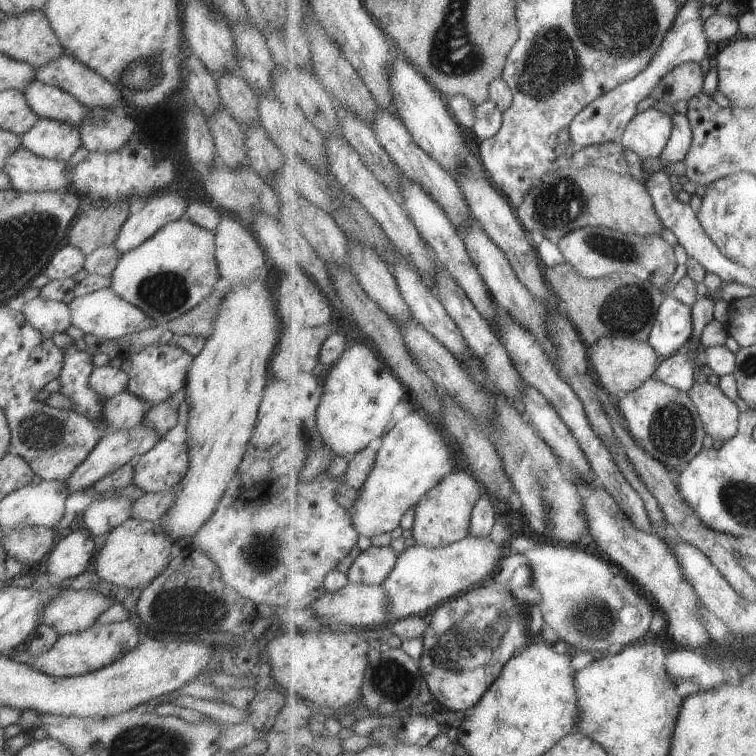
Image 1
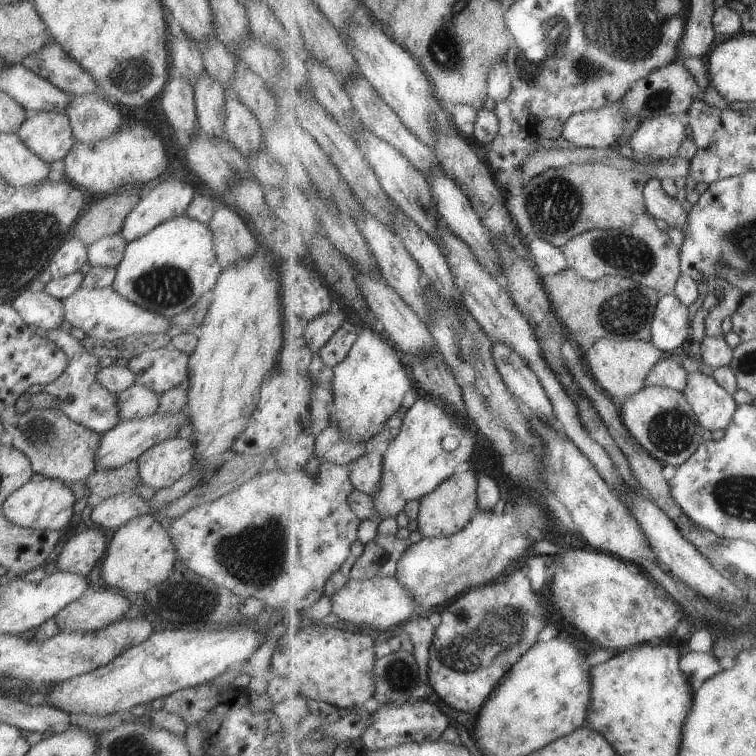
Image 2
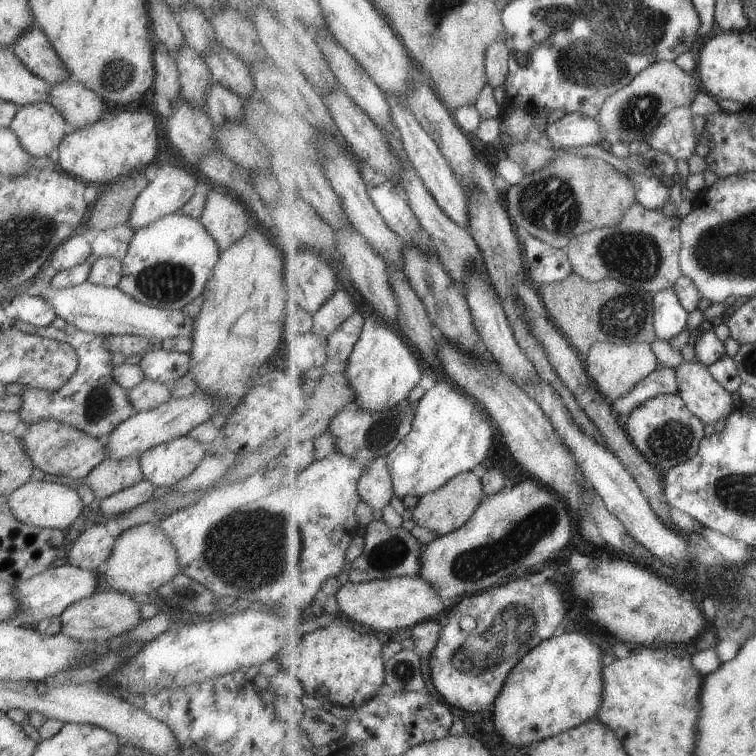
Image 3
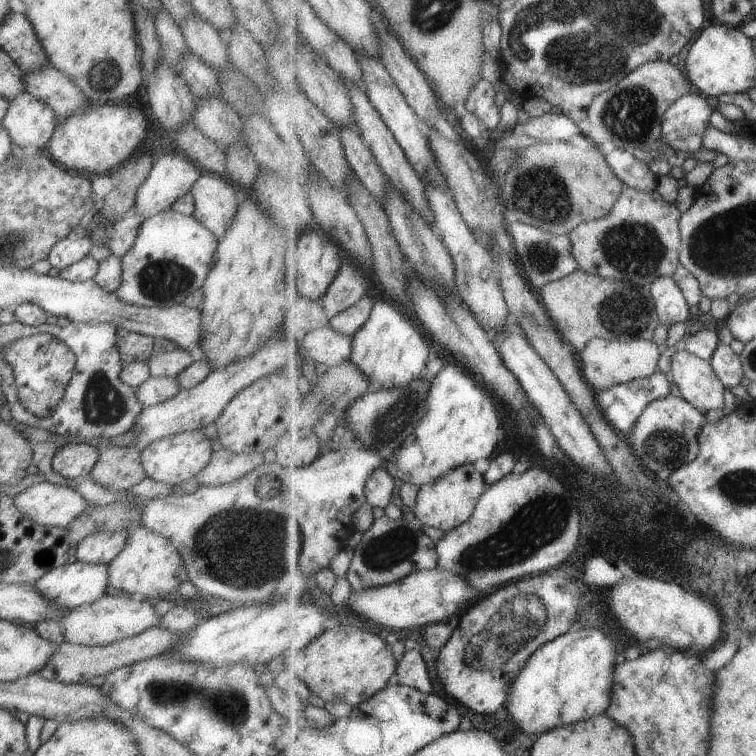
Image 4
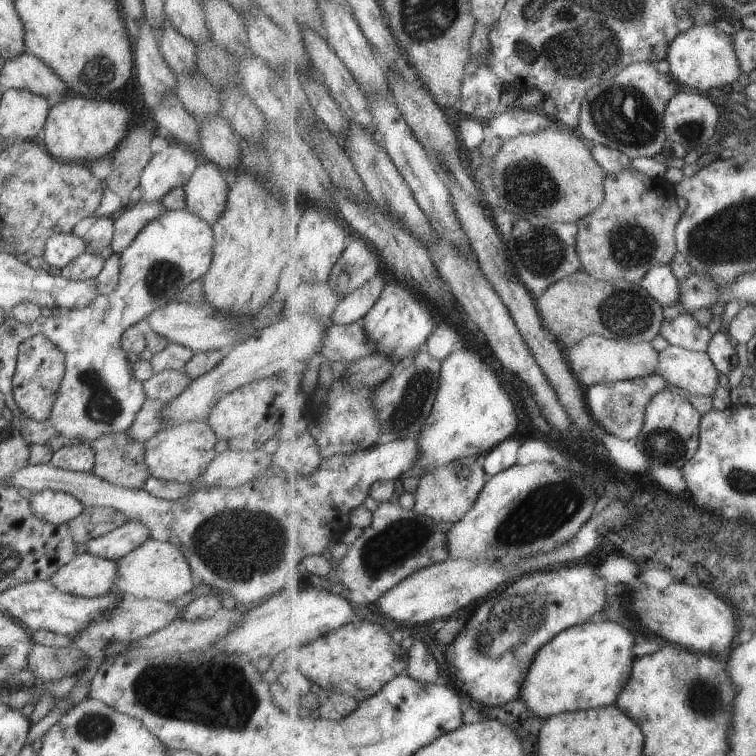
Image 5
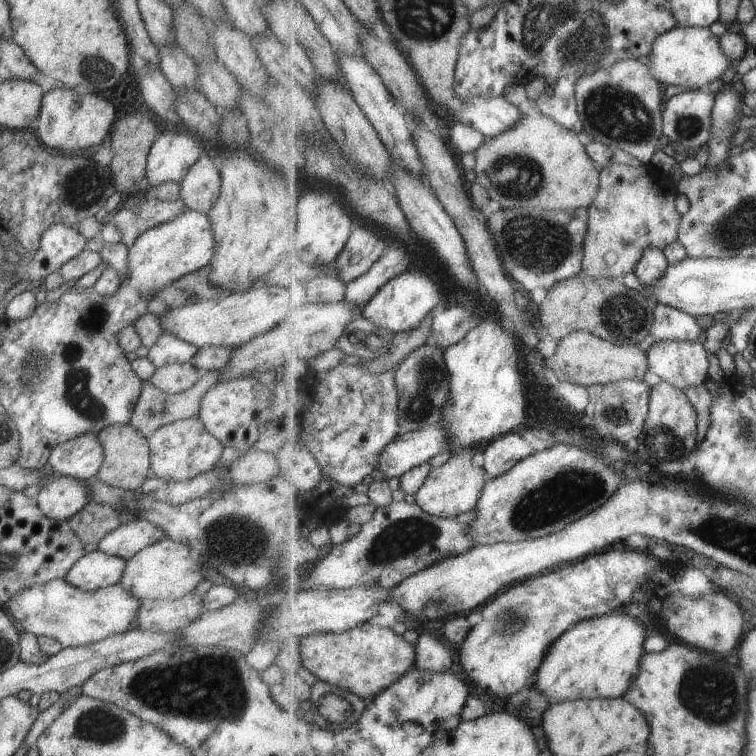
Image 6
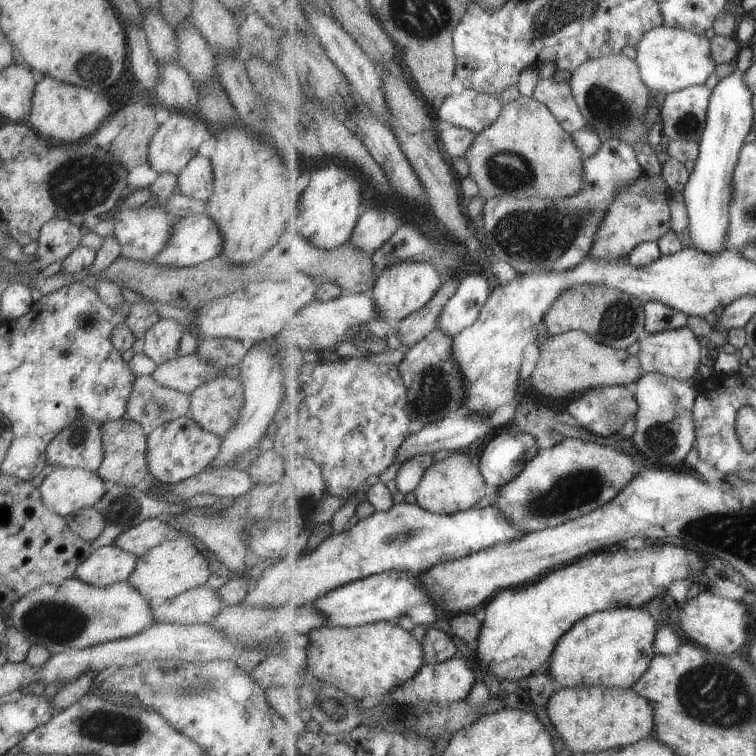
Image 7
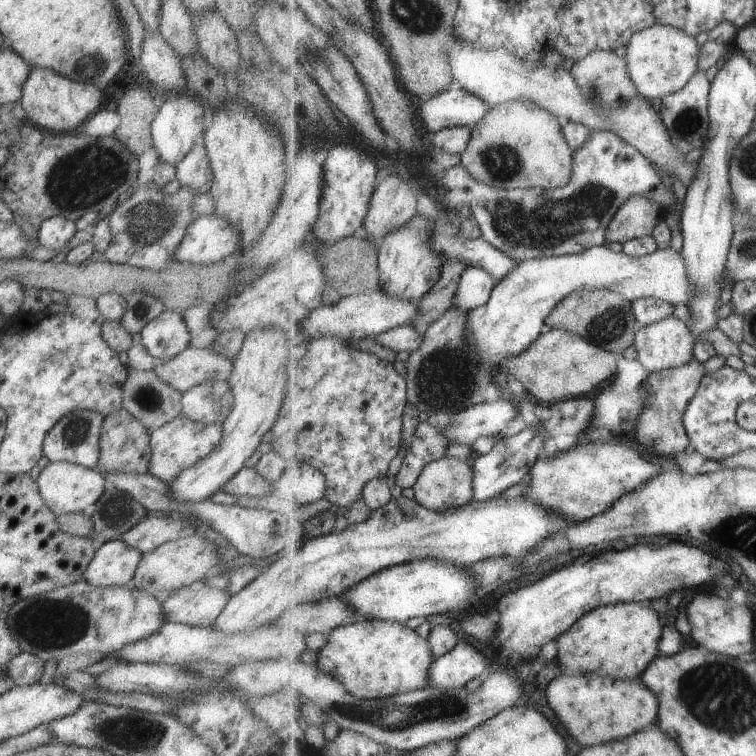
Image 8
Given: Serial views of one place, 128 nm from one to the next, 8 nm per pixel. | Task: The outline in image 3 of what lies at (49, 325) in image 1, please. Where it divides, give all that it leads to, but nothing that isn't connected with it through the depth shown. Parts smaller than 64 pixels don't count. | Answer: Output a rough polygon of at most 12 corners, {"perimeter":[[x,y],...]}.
{"perimeter":[[25,290],[10,311],[38,328],[56,317],[47,300]]}

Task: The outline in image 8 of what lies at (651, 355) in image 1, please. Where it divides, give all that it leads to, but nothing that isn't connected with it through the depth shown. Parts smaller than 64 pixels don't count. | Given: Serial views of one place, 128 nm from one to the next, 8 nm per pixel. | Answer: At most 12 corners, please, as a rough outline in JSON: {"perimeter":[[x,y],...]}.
{"perimeter":[[567,329],[540,334],[507,372],[549,404],[591,396],[617,356]]}

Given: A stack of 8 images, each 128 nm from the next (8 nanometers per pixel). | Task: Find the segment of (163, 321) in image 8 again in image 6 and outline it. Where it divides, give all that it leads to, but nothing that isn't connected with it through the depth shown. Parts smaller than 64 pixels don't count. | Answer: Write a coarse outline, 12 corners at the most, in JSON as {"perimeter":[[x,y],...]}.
{"perimeter":[[162,332],[148,350],[155,368],[188,363],[198,348]]}

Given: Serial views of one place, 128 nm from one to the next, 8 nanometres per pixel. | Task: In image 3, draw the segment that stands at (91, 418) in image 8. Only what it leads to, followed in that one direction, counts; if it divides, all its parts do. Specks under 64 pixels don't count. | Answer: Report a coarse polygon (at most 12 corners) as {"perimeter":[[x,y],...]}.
{"perimeter":[[46,420],[20,437],[33,467],[83,482],[104,440]]}

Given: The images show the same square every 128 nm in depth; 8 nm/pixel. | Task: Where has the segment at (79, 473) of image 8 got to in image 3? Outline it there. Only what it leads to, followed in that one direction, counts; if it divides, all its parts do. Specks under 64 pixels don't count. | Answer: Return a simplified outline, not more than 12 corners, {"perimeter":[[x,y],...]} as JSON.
{"perimeter":[[45,480],[7,505],[27,526],[67,530],[84,507],[76,490]]}

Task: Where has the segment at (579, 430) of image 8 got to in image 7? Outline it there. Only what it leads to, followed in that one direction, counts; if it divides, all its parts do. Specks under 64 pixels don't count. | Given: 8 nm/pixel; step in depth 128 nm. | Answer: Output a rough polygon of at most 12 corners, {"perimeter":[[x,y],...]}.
{"perimeter":[[613,385],[574,397],[579,426],[611,436],[633,420],[634,387]]}

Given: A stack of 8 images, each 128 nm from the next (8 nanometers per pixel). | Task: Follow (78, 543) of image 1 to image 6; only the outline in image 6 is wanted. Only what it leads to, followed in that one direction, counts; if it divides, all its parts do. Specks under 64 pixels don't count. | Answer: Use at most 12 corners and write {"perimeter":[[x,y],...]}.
{"perimeter":[[135,518],[114,528],[97,551],[126,561],[165,538]]}

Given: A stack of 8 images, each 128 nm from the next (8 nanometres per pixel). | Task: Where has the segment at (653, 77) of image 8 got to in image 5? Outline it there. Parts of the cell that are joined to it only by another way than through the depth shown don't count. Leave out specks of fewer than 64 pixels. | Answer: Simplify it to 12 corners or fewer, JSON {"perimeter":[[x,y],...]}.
{"perimeter":[[695,24],[669,45],[681,89],[707,94],[739,80],[733,36]]}

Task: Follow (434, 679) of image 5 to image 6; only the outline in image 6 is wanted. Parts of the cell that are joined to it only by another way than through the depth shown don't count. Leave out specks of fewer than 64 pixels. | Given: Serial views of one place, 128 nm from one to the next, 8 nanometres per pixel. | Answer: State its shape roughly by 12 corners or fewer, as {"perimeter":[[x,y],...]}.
{"perimeter":[[419,636],[416,667],[451,671],[451,650],[435,636]]}

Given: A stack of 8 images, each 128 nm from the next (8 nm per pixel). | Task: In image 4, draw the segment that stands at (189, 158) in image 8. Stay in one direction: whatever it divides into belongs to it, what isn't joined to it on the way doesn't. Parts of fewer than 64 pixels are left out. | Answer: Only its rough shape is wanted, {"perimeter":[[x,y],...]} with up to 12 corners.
{"perimeter":[[201,171],[190,188],[193,216],[220,239],[239,197],[220,174]]}

